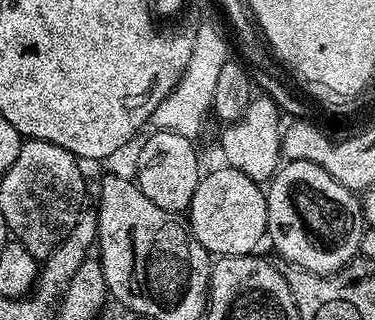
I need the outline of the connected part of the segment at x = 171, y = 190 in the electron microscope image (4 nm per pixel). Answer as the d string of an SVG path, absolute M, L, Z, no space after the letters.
M158 131L152 134L152 137L139 149L133 180L145 195L145 199L149 199L149 203L157 203L157 207L170 213L186 214L191 208L193 191L197 191L197 183L201 176L199 157L195 154L196 142L185 135Z

